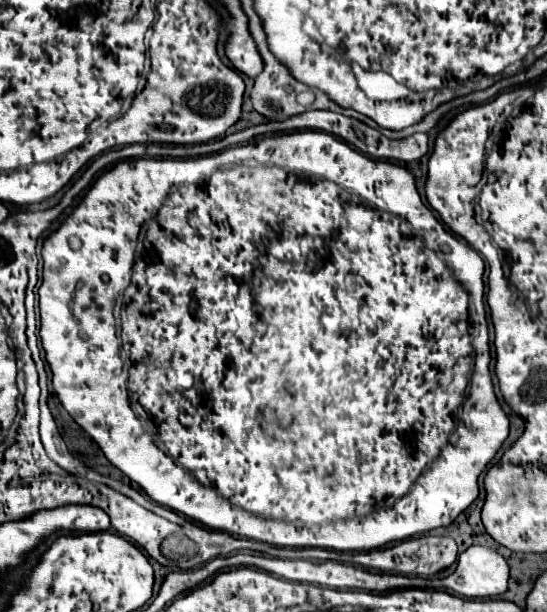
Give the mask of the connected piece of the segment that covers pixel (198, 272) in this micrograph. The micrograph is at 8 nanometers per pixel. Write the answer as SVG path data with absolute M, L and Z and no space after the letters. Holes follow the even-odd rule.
M304 130L304 132L278 134L278 136L262 138L256 144L233 146L214 155L195 158L168 158L166 160L165 158L158 158L158 160L156 158L134 158L134 160L118 162L116 166L112 166L110 170L106 170L104 174L100 174L94 180L94 184L88 188L88 192L82 198L82 202L58 226L58 230L54 230L44 240L44 244L42 244L42 260L44 260L44 264L42 264L42 284L40 284L40 290L38 290L38 296L40 296L40 322L42 322L40 324L40 338L42 338L44 352L46 352L46 360L48 360L50 370L52 370L52 388L54 388L60 404L68 410L68 414L76 420L76 424L80 424L80 428L86 434L92 436L92 440L100 446L104 456L118 470L122 470L132 482L136 482L154 502L158 502L160 506L166 506L166 508L170 508L174 512L186 514L188 518L192 518L192 520L196 520L196 522L200 522L200 524L204 524L208 528L230 530L230 534L238 534L242 538L254 538L254 540L260 540L260 542L266 542L266 544L272 544L272 546L332 548L332 550L340 550L340 552L382 548L384 544L400 542L400 540L418 536L422 532L430 532L434 528L452 524L454 518L460 512L464 512L478 498L478 478L484 472L484 468L488 466L488 462L494 458L494 454L502 448L504 440L508 438L508 416L500 408L498 398L494 394L489 368L491 361L489 331L488 322L486 322L485 303L482 302L482 298L484 298L484 258L476 250L472 250L464 240L460 240L458 236L452 236L442 226L442 222L432 214L432 210L428 206L424 206L424 202L422 202L422 198L420 198L420 194L418 194L416 186L414 186L414 176L404 166L398 166L398 164L386 162L386 160L366 158L358 150L350 148L348 144L344 144L342 140L338 140L338 138L334 138L334 136L326 134L326 132ZM248 160L264 164L264 166L248 166ZM144 222L146 222L146 232L144 232L144 238L142 238L142 250L136 254L134 246L136 246L138 232L140 232ZM72 238L80 240L80 248L72 248L70 246ZM126 280L130 280L130 284L124 290L124 300L122 300L122 310L120 310L120 338L122 338L122 342L118 344L112 308L114 308L114 300L116 300L116 288L122 288L126 284Z

